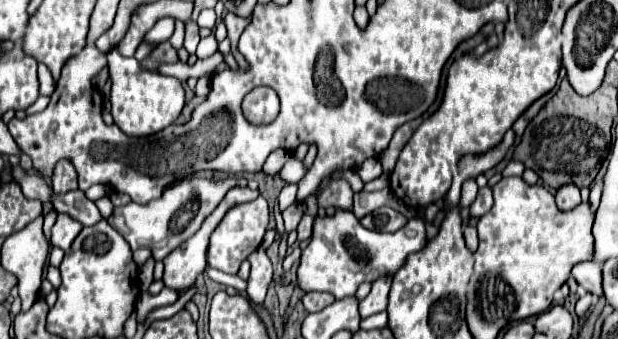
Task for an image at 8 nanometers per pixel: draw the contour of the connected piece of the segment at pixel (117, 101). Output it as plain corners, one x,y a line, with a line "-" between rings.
118,50
108,52
108,70
110,70
111,115
114,124
128,136
148,136
164,130
174,124
184,106
184,90
180,80
172,76
162,76
158,72
142,70
136,58
124,58

